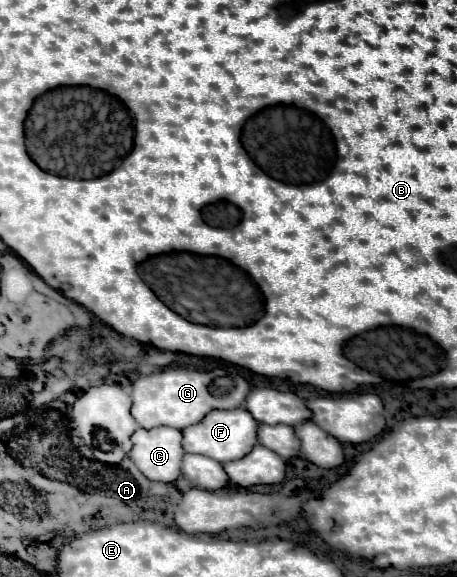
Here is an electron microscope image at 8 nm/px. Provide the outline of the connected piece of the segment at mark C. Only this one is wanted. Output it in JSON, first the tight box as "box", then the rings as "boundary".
{"box":[130,427,182,483],"boundary":[[[154,427],[154,429],[136,429],[130,437],[132,449],[130,459],[150,481],[172,483],[180,475],[182,463],[182,433],[172,427]]]}

